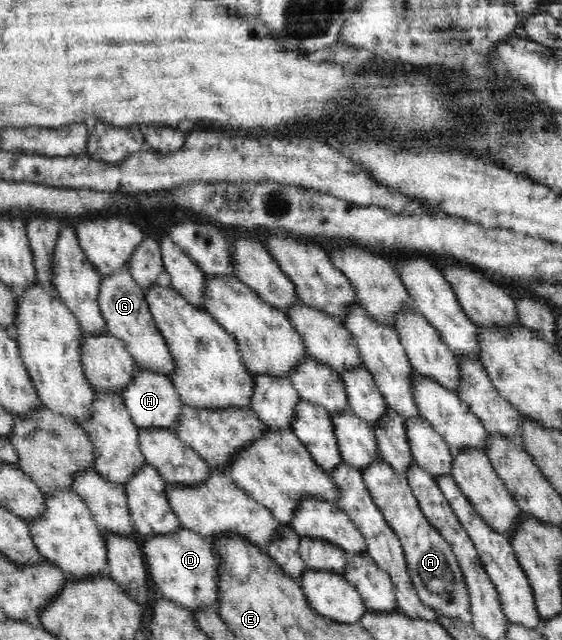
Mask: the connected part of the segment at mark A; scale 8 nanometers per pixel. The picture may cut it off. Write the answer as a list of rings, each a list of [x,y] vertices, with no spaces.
[[[384,461],[375,462],[368,466],[368,469],[363,469],[362,475],[372,500],[401,541],[408,574],[422,603],[438,611],[439,615],[471,624],[470,594],[457,558],[440,532],[426,519],[407,477],[396,473],[394,468]]]

